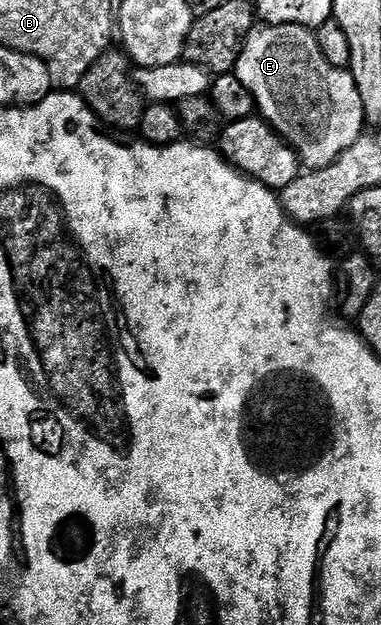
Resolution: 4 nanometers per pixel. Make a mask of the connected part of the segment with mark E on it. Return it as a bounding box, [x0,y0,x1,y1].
[233,24,365,171]

